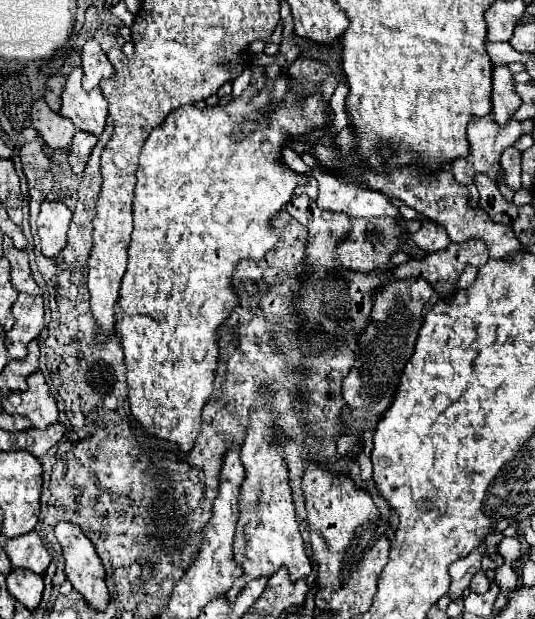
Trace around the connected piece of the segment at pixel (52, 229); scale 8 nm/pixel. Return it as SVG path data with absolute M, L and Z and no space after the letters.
M44 200L38 214L38 236L42 240L42 254L52 258L66 246L66 232L72 212L60 200Z

